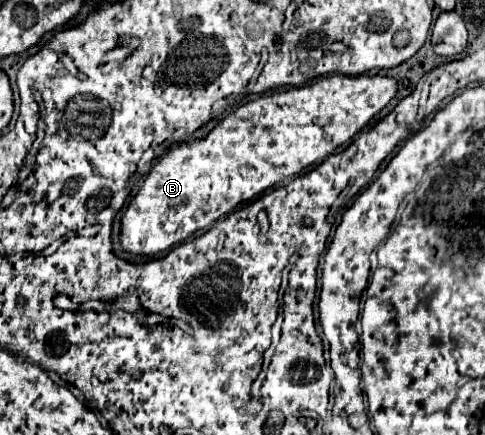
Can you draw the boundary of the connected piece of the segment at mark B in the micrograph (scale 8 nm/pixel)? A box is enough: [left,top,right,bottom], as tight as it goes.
[122,75,398,255]

